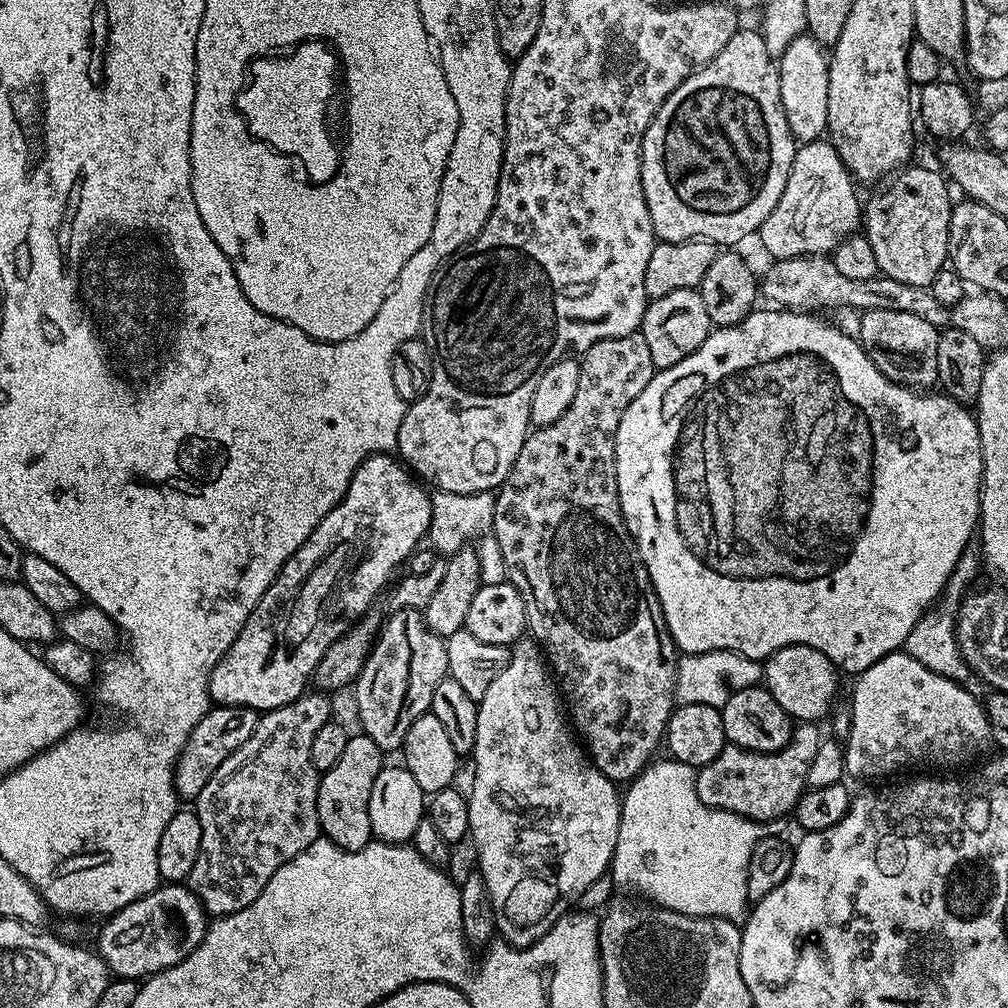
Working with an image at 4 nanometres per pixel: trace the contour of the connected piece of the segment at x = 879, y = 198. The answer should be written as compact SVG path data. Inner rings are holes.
M904 166L891 173L877 187L881 188L869 200L863 201L862 232L868 237L883 275L895 278L898 282L906 282L906 286L927 288L948 264L948 227L954 200L948 197L949 181L939 171L936 173L932 168L912 167Z

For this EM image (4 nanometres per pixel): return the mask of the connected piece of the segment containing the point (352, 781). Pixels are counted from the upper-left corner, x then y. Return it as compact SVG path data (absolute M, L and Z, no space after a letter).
M352 734L348 737L346 751L343 752L342 758L338 758L338 762L334 762L334 766L330 766L330 770L320 776L320 789L316 799L320 831L339 848L357 852L373 839L370 826L370 790L374 790L374 778L378 778L381 768L385 767L384 759L386 759L385 753L369 736Z

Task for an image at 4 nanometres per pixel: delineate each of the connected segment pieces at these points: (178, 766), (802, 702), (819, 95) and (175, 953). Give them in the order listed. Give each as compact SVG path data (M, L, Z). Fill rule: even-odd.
M217 705L211 707L201 722L190 732L186 745L175 764L175 788L181 798L194 800L218 768L231 754L241 748L256 728L258 714L253 708Z
M795 644L773 651L772 655L763 661L763 687L786 710L786 714L796 722L820 722L833 711L832 703L836 700L836 676L838 670L814 646ZM829 711L829 712L828 712ZM828 712L828 713L827 713Z
M803 34L794 38L786 52L779 56L780 93L782 110L792 131L793 140L808 144L821 139L828 130L828 107L830 106L830 82L825 49L813 36Z
M164 882L156 887L145 891L141 895L145 895L141 900L129 899L124 907L115 909L103 921L105 924L100 932L98 954L106 962L108 971L113 977L139 981L141 978L165 972L170 966L185 960L204 941L204 933L208 931L210 917L198 897L180 882Z

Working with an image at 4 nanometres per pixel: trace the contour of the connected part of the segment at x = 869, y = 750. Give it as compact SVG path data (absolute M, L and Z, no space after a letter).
M903 650L883 656L874 662L874 666L859 673L855 680L848 735L843 745L844 770L849 777L872 780L875 776L900 772L911 764L933 764L936 768L968 764L992 740L993 727L988 722L988 713L981 697L950 678L942 678L942 674L934 674L934 670L926 670L918 658L910 658Z

